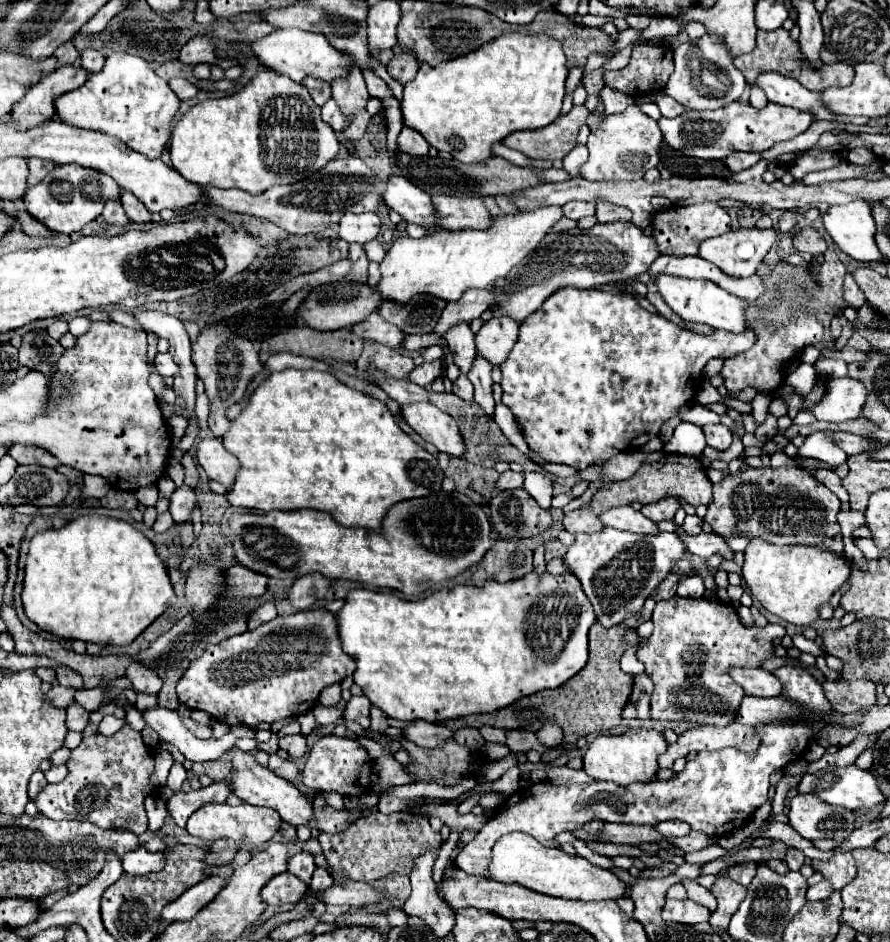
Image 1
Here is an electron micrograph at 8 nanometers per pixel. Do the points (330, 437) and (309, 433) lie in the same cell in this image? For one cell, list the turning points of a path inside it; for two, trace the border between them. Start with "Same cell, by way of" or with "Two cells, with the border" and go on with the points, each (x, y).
Same cell, by way of (320, 435)

